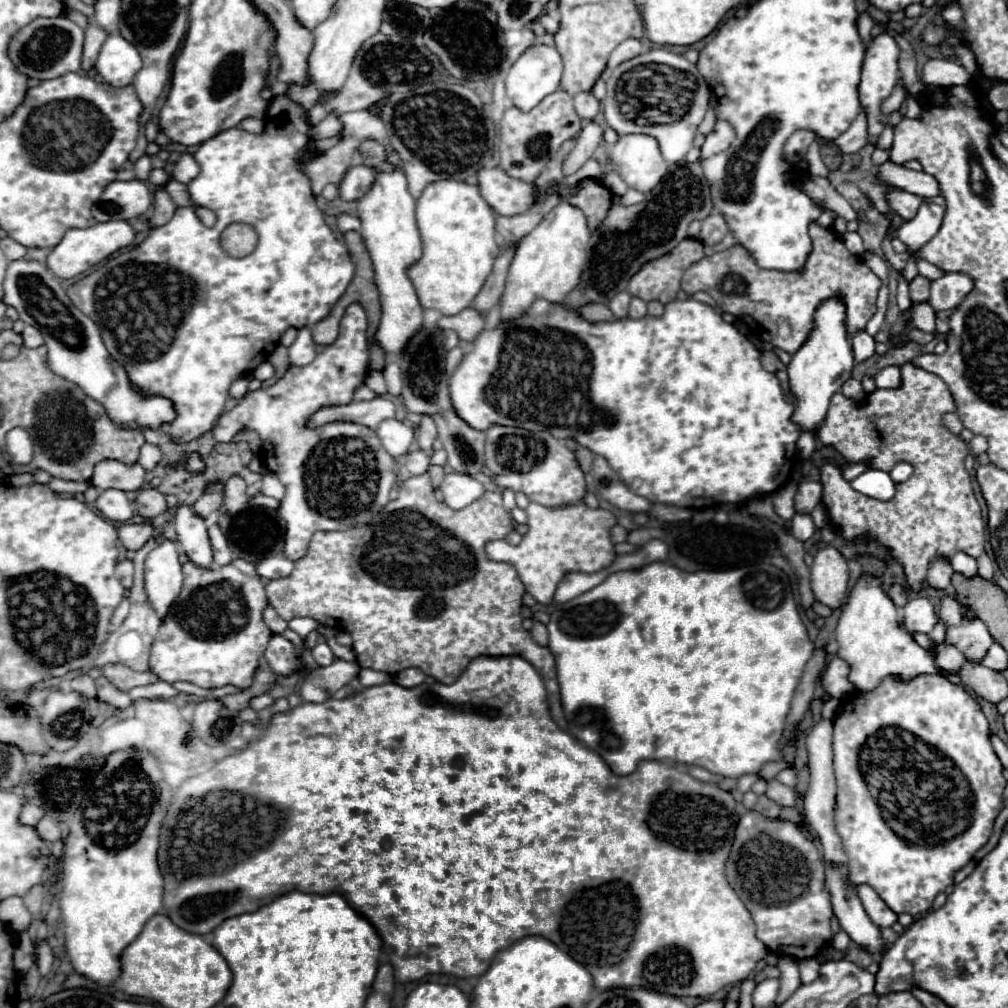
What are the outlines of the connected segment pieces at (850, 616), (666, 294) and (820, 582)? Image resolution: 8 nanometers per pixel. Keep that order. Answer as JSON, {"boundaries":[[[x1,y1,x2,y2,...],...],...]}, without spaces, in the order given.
{"boundaries":[[[860,575,852,587,842,615,836,627,836,641,840,645,838,657,850,663,850,681,854,681,858,691,874,689,886,675,900,675,904,679,916,677,920,673,944,673,936,661,914,641,910,633,902,627,900,609,886,595,882,579,876,575]],[[686,239,674,249,674,253,668,253,660,259,650,261,650,265,644,265,630,279,628,293,644,301,656,299,660,303,668,303,676,299,684,271,702,257,704,245,698,239]],[[826,545,818,549,812,563,810,583,816,601,828,605,830,609,842,605,848,591,848,565,836,547]]]}

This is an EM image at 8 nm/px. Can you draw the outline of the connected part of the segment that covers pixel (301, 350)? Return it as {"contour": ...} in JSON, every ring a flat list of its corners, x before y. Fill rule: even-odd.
{"contour":[[308,327,298,329,296,341,288,347,288,355,290,355,290,363,294,363,294,365,308,365,308,363,314,361,316,343,314,343,312,333,310,333]]}

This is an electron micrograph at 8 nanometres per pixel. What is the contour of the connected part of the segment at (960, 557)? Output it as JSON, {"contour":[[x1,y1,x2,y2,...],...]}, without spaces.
{"contour":[[958,551,958,553,952,557,952,567,954,567,954,571,958,571,958,573,962,573,962,575,966,575,966,577,974,577,974,573,978,573,978,571,976,571,976,559,970,557,970,555,964,553,964,551]]}

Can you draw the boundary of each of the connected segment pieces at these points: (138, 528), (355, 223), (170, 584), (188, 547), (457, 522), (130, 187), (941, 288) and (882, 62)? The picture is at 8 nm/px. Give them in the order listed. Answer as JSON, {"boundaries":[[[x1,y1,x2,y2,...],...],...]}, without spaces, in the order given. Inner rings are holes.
{"boundaries":[[[124,523,118,527,118,539,130,551,140,549,150,537,152,537,152,527,148,523,142,523,142,525]],[[340,213,340,215,336,217,336,221,338,221,338,231,340,231,340,233,358,231,358,229,360,229,360,221,358,221,358,217,354,217,354,215]],[[164,539,146,557,146,593,160,619,166,617,166,609,170,609,182,589,182,565,178,555,178,543]],[[178,505,174,523,178,541,190,561,194,561,196,565,206,565,206,569,210,569,214,565,214,559,206,533,206,519,198,517,190,505]],[[428,473,410,477,400,485,398,499,390,501,372,523,324,535,320,531,314,533,306,557,294,563,294,571,288,577,274,579,266,585,268,605,286,621,294,617,312,617,334,631,350,631,354,639,352,649,360,667,386,671,390,675,396,675,406,667,418,667,436,681,450,685,462,675,468,663,480,655,518,655,540,673,548,689,550,713,556,725,566,729,568,723,560,701,554,655,548,647,538,645,522,627,520,607,522,595,526,593,524,583,512,565,490,561,484,551,486,543,504,539,510,529,512,517,502,507,500,493,486,491,478,501,454,511,436,501],[318,537,324,537,322,555,318,549]],[[112,181,100,195,94,207,96,221,110,219,134,219,148,211,152,205,152,191,146,183,134,181]],[[944,273,940,279,932,281,928,303,934,307,934,311,956,309,972,289,974,279,966,273]],[[880,33,878,37,872,39,870,47,866,49,866,57,864,57,864,65,862,65,862,81,860,81,860,97,862,97,862,107,868,113,868,125,870,125,870,141,876,141,880,131,884,129,884,125,896,125,900,121,900,113,892,113,892,115,882,115,880,113,880,103,890,97,894,85,898,83,898,55,900,49,896,45,896,41,888,35,888,33]]]}

